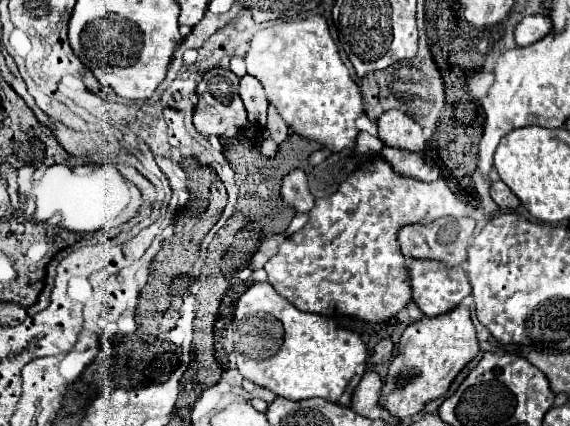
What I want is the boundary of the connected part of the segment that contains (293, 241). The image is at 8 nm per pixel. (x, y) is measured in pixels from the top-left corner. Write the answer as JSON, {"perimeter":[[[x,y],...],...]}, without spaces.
{"perimeter":[[[368,157],[364,163],[354,167],[354,171],[332,195],[316,199],[314,207],[308,211],[308,223],[290,235],[286,243],[278,247],[278,253],[264,265],[268,283],[276,289],[278,295],[288,299],[300,311],[326,317],[348,315],[370,325],[384,323],[412,303],[406,257],[398,245],[400,227],[410,223],[430,223],[444,215],[462,217],[464,209],[466,205],[448,189],[442,179],[426,183],[414,177],[402,177],[394,173],[386,159]]]}

